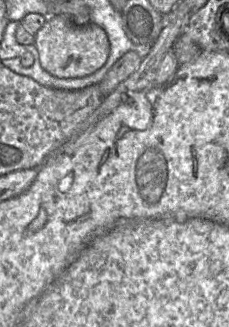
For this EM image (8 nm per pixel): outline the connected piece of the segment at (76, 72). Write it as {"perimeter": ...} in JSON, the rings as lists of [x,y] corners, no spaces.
{"perimeter":[[[68,16],[48,17],[36,33],[35,43],[42,68],[57,78],[80,78],[93,74],[106,63],[110,54],[110,42],[106,31],[94,24],[74,25]]]}

